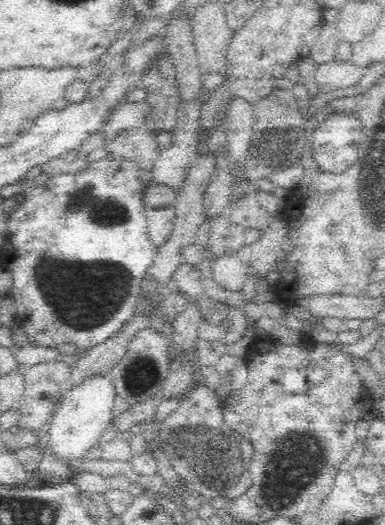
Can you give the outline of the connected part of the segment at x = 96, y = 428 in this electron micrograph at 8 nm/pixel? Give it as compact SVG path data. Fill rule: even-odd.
M92 378L82 386L70 390L70 394L65 394L63 398L48 426L48 444L58 460L73 463L86 456L86 452L100 440L106 424L112 420L112 414L108 410L114 402L114 385L106 378Z

